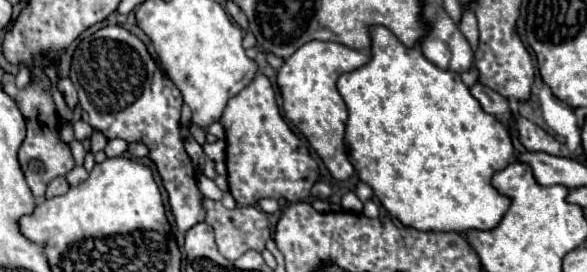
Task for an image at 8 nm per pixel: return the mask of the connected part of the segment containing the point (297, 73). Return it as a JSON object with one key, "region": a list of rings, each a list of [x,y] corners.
{"region":[[[310,41],[292,57],[288,57],[278,71],[278,87],[282,93],[282,109],[286,117],[304,133],[334,179],[348,179],[354,173],[344,145],[348,107],[336,89],[336,81],[342,73],[354,71],[368,61],[370,53],[366,51],[356,51],[342,43]]]}

